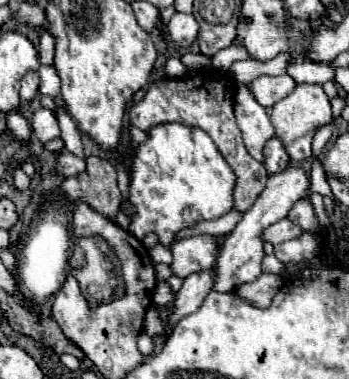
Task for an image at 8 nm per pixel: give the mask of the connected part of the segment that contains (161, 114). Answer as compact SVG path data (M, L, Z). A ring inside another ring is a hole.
M204 68L198 70L198 74L194 76L184 76L184 78L164 78L158 82L152 82L144 94L144 98L130 106L128 114L130 114L130 124L138 126L142 130L150 130L158 124L166 124L166 122L180 122L192 128L202 128L216 144L216 148L220 150L220 154L224 156L224 160L230 164L230 168L236 174L236 186L234 186L234 210L238 212L246 212L246 208L250 204L256 202L256 198L260 196L260 192L266 186L268 180L268 172L266 168L254 160L244 142L242 142L242 134L236 126L236 118L234 118L234 80L230 76L226 76L226 72L218 72L214 68Z

